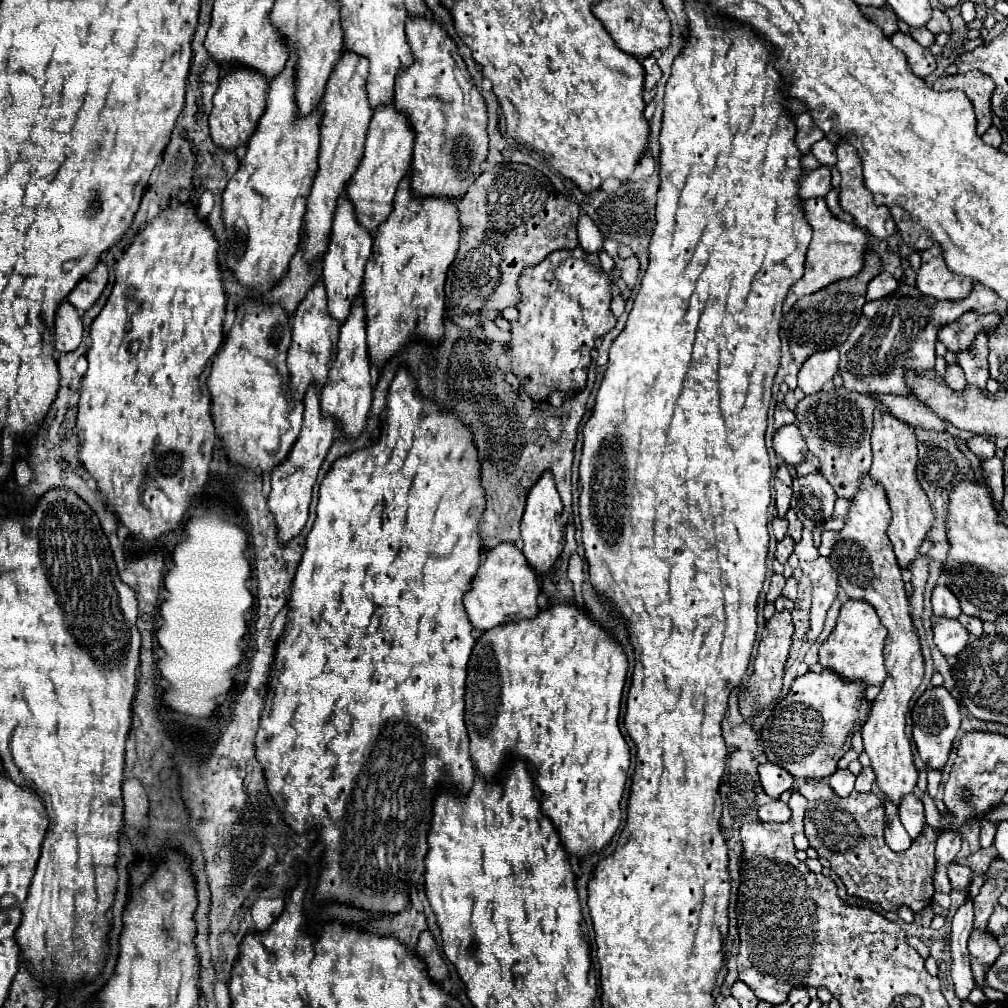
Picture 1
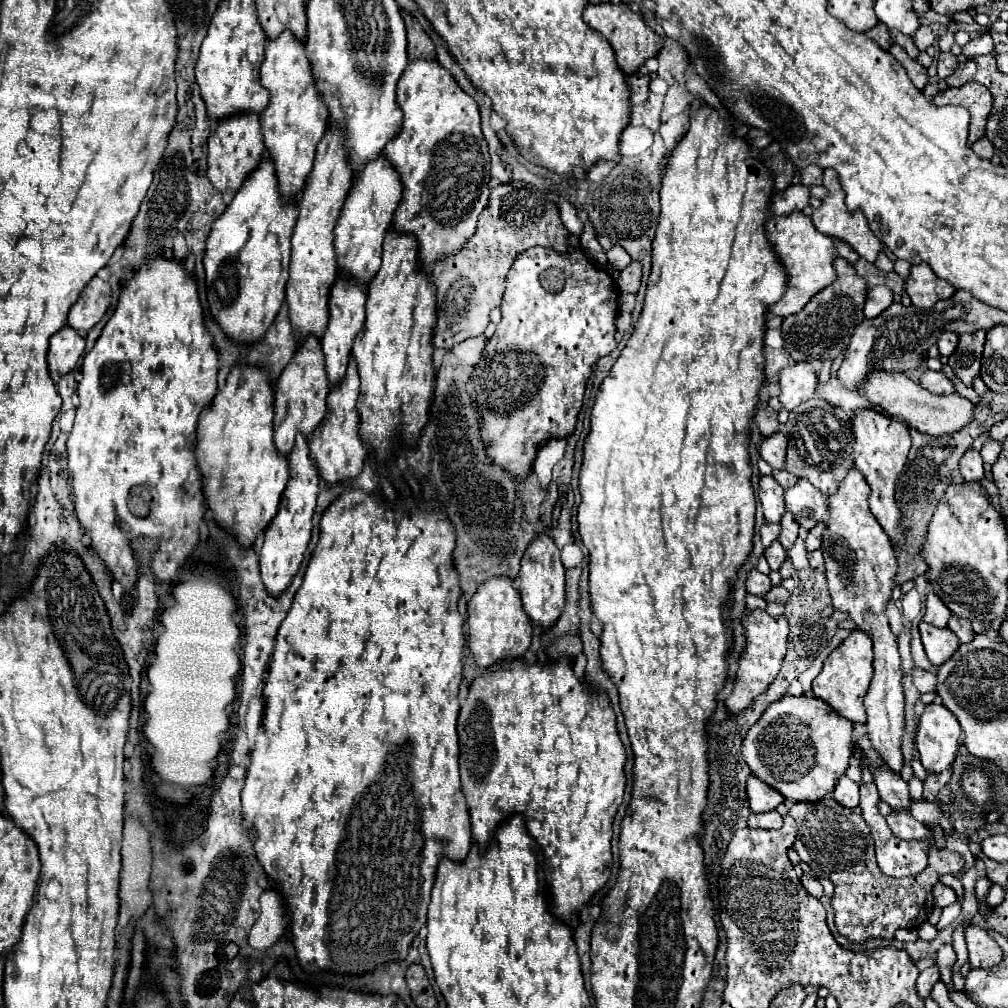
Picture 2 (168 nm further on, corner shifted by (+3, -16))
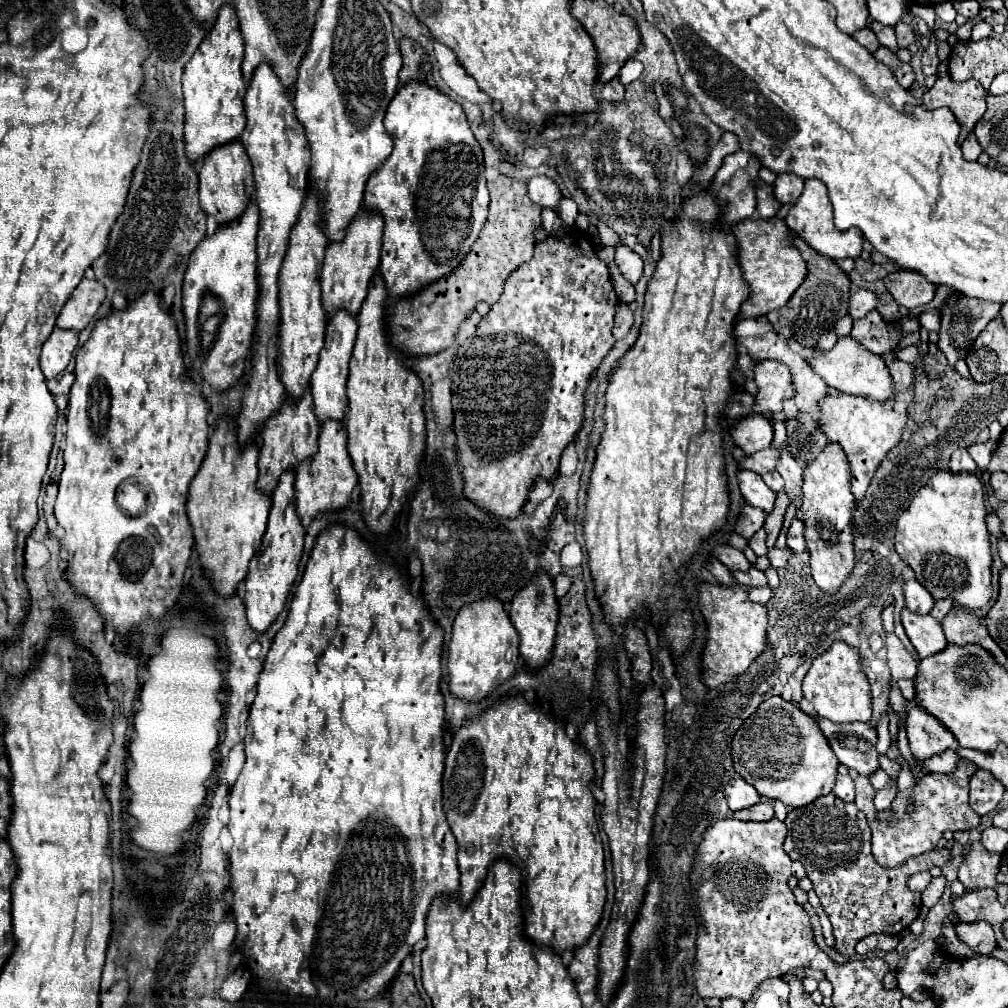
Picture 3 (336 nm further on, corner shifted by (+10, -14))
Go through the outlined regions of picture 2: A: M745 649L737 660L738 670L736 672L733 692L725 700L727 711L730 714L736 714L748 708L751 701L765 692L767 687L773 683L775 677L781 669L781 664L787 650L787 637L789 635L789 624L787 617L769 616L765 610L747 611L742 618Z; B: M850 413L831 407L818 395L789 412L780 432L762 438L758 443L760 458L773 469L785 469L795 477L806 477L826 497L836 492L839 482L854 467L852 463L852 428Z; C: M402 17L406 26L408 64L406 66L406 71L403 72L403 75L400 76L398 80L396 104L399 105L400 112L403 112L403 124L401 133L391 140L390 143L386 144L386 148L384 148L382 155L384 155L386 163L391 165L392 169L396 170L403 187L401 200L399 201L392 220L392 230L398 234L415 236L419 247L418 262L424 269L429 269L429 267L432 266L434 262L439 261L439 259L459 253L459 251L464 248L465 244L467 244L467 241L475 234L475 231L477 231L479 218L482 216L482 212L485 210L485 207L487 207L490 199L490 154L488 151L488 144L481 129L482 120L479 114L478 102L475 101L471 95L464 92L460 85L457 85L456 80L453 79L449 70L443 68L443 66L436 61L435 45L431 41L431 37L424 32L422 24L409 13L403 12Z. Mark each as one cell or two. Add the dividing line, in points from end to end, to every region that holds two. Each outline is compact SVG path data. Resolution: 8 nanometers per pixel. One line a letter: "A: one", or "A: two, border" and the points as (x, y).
A: one
B: two, border (781, 431), (785, 434), (787, 441), (783, 457), (784, 468)
C: two, border (435, 59), (415, 58), (408, 61)

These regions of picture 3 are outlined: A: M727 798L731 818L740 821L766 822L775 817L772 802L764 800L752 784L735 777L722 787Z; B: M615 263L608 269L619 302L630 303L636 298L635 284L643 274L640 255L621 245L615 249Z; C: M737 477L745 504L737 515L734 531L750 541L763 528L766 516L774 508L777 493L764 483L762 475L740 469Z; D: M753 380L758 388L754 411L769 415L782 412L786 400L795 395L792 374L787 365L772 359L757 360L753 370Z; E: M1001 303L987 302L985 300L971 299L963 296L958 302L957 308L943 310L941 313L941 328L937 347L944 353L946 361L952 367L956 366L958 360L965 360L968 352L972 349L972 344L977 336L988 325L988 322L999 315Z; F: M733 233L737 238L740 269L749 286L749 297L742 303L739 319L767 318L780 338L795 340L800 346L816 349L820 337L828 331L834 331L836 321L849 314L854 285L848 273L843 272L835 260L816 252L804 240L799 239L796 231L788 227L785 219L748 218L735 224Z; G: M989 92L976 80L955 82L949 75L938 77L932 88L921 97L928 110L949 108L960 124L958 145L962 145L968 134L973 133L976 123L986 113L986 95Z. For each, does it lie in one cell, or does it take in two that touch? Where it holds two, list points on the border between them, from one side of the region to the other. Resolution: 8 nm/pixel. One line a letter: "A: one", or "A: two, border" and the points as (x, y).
A: two, border (763, 800), (747, 807), (731, 813)
B: two, border (615, 262), (619, 272), (634, 284)
C: two, border (745, 503), (747, 502), (758, 507), (766, 515)
D: one
E: one
F: two, border (798, 239), (793, 245), (805, 262), (807, 276), (787, 302), (766, 317)
G: one

